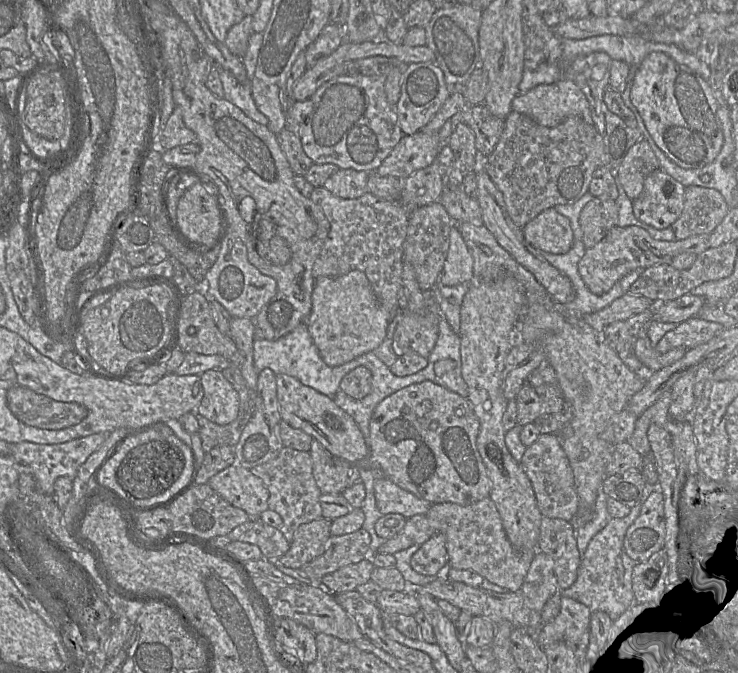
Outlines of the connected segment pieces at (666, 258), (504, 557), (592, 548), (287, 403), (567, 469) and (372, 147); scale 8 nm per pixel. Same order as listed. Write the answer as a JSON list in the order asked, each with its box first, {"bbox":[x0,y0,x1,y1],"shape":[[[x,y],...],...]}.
[{"bbox":[578,226,709,295],"shape":[[[615,226],[599,243],[586,249],[578,264],[578,271],[589,291],[595,295],[602,295],[632,271],[670,264],[679,254],[699,255],[708,248],[709,235],[692,236],[680,241],[662,241],[652,238],[645,229],[638,226]]]},{"bbox":[426,498,536,593],"shape":[[[489,498],[469,505],[443,502],[432,504],[426,516],[446,538],[448,567],[471,570],[509,593],[521,593],[536,549],[516,550],[508,540],[501,516],[495,503]]]},{"bbox":[561,505,641,623],"shape":[[[641,505],[630,510],[625,518],[611,519],[589,542],[578,568],[577,579],[561,596],[572,598],[586,605],[591,613],[607,613],[616,623],[636,607],[632,588],[634,562],[623,550],[623,540],[627,529],[634,523],[641,511]]]},{"bbox":[276,374,370,463],"shape":[[[287,374],[276,375],[276,388],[279,412],[283,421],[317,439],[333,456],[351,463],[370,463],[369,447],[360,428],[332,398]]]},{"bbox":[520,433,579,522],"shape":[[[541,433],[538,439],[526,448],[520,466],[531,481],[542,516],[572,522],[578,511],[579,498],[572,468],[557,435]]]},{"bbox":[296,73,404,172],"shape":[[[359,73],[333,78],[310,98],[313,109],[296,128],[303,150],[315,164],[375,172],[404,136],[394,107],[386,98],[384,73]]]}]

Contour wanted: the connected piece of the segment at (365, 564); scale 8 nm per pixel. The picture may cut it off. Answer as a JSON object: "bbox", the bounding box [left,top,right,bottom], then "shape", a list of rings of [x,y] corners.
{"bbox":[321,558,373,593],"shape":[[[367,558],[329,573],[321,581],[334,593],[350,592],[370,581],[373,569],[371,558]]]}

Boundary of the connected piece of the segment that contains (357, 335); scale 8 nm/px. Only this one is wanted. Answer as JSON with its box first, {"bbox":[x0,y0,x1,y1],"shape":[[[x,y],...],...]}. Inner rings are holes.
{"bbox":[307,270,390,366],"shape":[[[352,270],[338,277],[316,278],[307,326],[326,365],[340,366],[374,351],[385,339],[389,322],[390,315],[379,303],[364,272]]]}

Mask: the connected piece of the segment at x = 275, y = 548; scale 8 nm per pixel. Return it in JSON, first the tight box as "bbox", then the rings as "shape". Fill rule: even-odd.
{"bbox":[240,518,291,562],"shape":[[[259,518],[255,519],[253,527],[246,531],[240,540],[257,545],[263,557],[277,562],[289,550],[291,543],[279,529],[264,523]]]}

